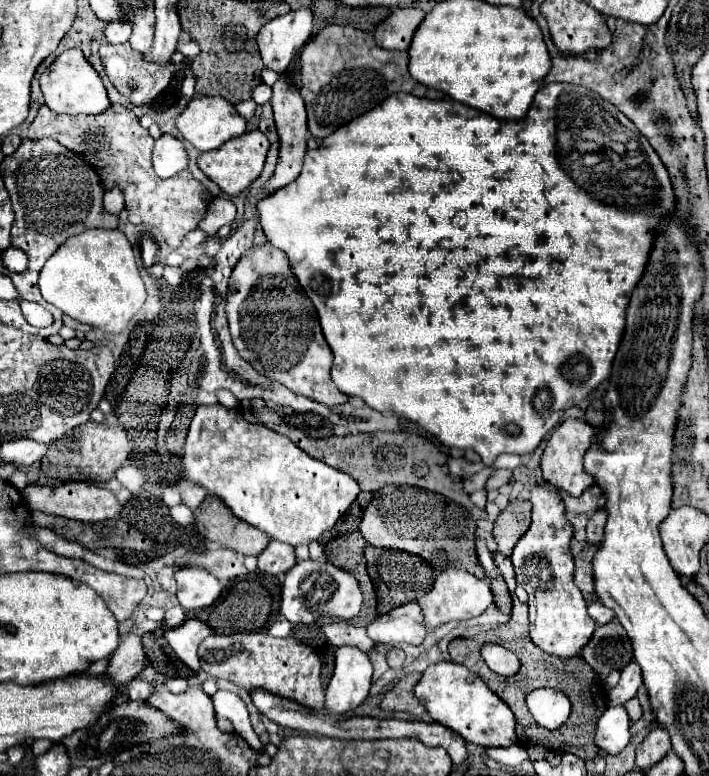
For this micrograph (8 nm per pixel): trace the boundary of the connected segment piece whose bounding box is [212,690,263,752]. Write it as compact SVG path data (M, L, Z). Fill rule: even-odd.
M218 690L212 696L212 700L214 700L216 716L228 718L234 724L234 732L238 732L253 750L261 752L263 744L248 720L248 708L240 700L240 696L236 696L234 692L228 692L228 690Z

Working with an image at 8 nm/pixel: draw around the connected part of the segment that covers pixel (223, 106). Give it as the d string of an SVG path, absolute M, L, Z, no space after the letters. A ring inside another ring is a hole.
M196 96L196 98L192 98L192 102L186 106L186 110L178 116L176 126L182 132L182 136L190 144L194 144L200 152L216 150L224 142L246 132L246 120L236 112L234 104L230 104L228 100L224 100L220 96Z

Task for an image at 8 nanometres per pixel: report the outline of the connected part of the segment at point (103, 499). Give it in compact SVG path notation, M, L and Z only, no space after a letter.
M60 482L56 486L26 486L22 490L22 496L26 498L30 510L40 510L46 514L56 514L56 516L64 516L64 518L72 518L72 520L82 520L82 522L100 522L100 520L108 520L114 518L122 506L116 500L116 496L106 490L106 488L98 488L86 482Z

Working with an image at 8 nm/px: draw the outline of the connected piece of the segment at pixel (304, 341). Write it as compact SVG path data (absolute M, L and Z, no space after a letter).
M272 244L252 246L238 260L228 284L226 316L236 350L260 374L326 406L348 400L330 378L332 352L322 336L316 308L300 288L282 250L276 250Z

